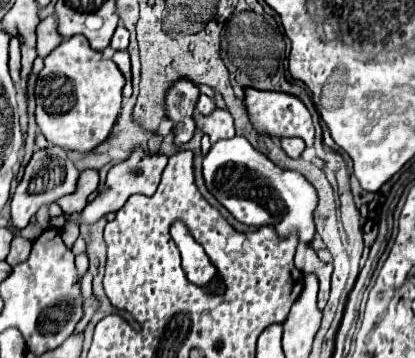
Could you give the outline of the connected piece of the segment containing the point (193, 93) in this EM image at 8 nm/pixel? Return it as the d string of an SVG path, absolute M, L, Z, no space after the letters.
M188 78L174 80L174 82L170 84L170 88L166 90L166 98L164 98L166 116L168 116L172 122L178 122L178 120L184 122L184 128L182 128L180 132L174 132L174 144L176 144L176 146L186 144L186 142L192 138L194 130L196 130L192 112L194 112L194 108L196 108L198 96L200 96L198 86L196 86L192 80L188 80Z

